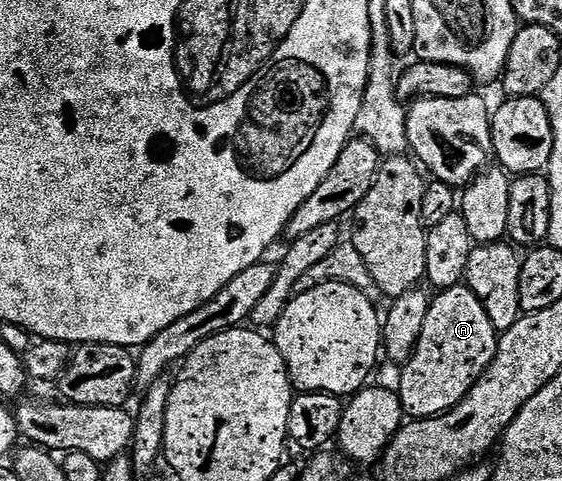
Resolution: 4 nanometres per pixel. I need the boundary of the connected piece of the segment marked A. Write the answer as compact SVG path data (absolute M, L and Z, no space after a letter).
M467 285L450 287L441 290L432 298L430 308L426 312L426 324L422 324L422 336L414 348L408 362L403 363L400 374L398 393L400 403L404 406L405 415L409 419L438 418L453 410L470 392L472 385L480 379L482 372L494 360L498 331L494 324L490 324L490 316L486 316L486 308L474 296L474 292Z

